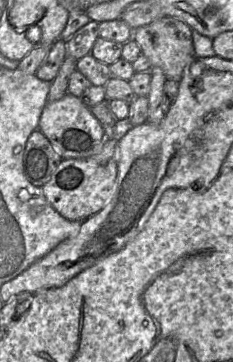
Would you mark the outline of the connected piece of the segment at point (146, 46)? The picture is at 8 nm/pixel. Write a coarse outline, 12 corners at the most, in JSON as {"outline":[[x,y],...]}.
{"outline":[[164,16],[134,30],[142,54],[180,82],[194,58],[192,29]]}

